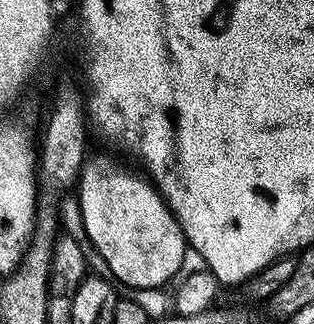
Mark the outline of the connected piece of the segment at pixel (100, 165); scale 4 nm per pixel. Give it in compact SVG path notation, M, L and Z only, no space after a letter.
M90 157L86 161L85 165L81 167L79 179L81 226L85 229L90 244L97 249L98 256L105 261L106 268L104 269L118 283L121 281L123 285L134 286L137 290L153 290L156 286L163 285L164 282L172 283L182 273L181 265L185 262L187 243L185 234L181 231L181 225L177 222L177 217L170 212L168 204L157 191L157 187L149 181L148 177L134 170L120 166L113 158Z

